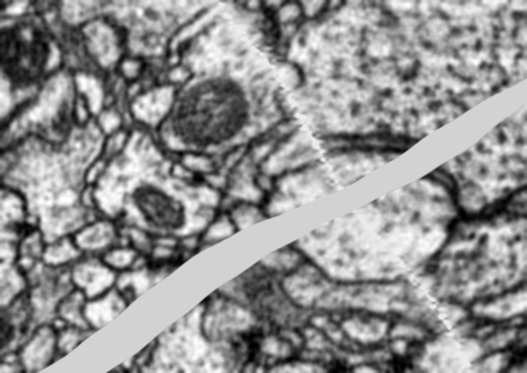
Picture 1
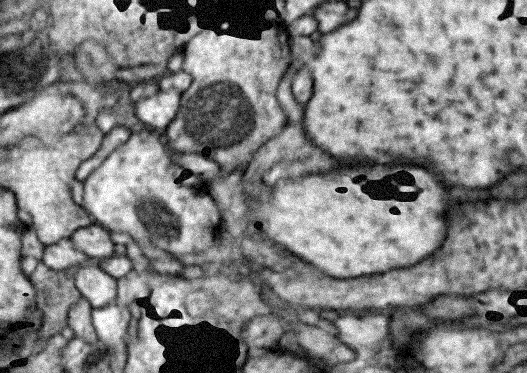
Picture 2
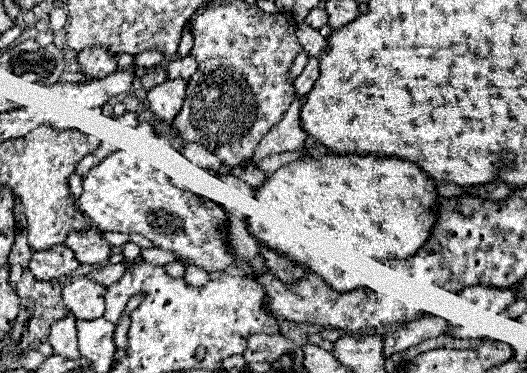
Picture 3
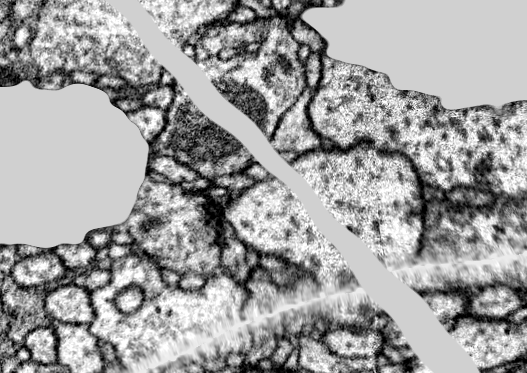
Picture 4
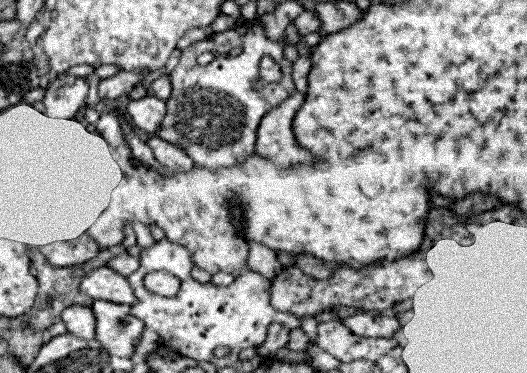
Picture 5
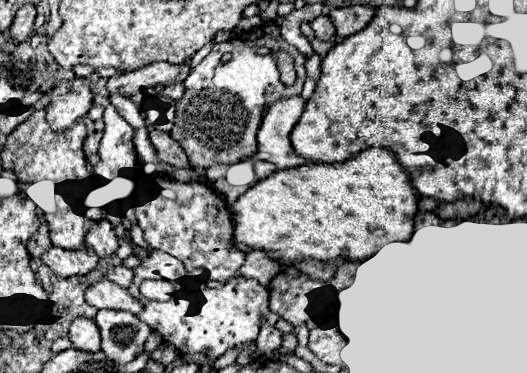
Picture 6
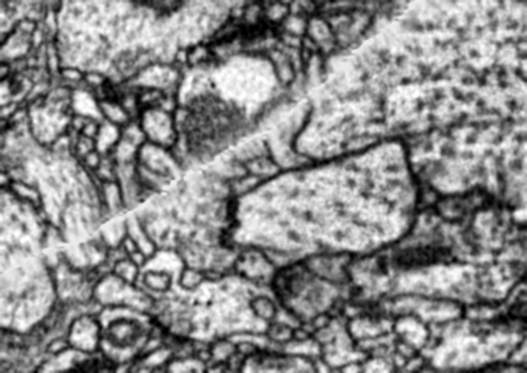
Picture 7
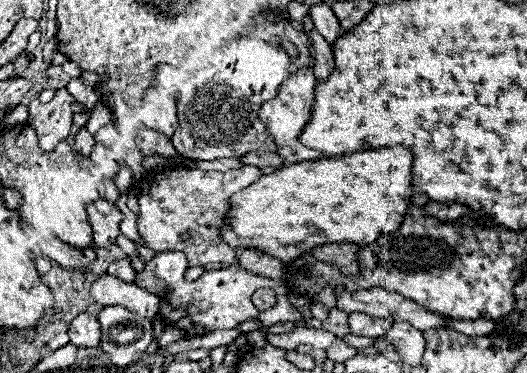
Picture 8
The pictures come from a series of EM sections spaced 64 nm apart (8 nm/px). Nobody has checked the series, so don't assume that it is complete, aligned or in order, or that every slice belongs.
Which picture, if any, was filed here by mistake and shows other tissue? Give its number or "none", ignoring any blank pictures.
none

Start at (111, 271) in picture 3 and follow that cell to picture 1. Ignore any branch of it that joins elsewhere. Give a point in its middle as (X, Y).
(122, 259)

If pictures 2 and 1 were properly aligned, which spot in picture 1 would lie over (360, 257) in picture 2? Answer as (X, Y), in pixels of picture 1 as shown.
(369, 264)

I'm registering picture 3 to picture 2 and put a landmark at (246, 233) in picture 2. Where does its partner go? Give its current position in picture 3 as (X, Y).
(250, 233)

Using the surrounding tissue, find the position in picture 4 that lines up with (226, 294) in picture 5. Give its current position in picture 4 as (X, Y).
(198, 302)

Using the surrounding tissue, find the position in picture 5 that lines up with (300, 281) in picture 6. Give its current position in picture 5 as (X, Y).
(306, 281)

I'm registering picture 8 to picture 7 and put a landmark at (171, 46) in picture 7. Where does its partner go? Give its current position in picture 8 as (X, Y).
(174, 45)

